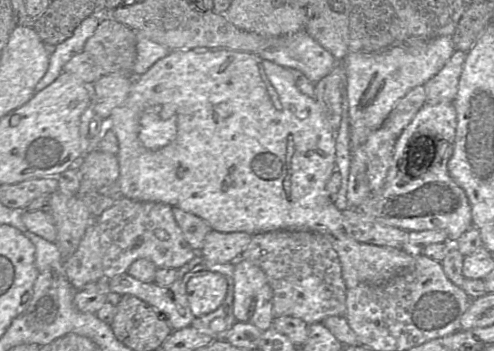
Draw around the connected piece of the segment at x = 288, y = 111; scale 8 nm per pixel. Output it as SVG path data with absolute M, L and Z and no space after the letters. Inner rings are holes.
M196 47L189 50L172 50L156 61L145 73L132 77L132 84L125 101L114 108L107 118L118 140L116 154L119 164L119 184L123 197L143 202L161 202L192 213L218 232L247 232L251 235L279 230L312 231L326 236L338 254L342 277L347 289L360 285L380 285L403 274L412 267L417 254L402 248L361 243L350 237L344 226L341 211L338 210L326 190L326 184L336 170L336 133L329 125L324 113L313 97L303 94L296 86L292 68L286 68L266 60L253 52L230 49L209 49Z

